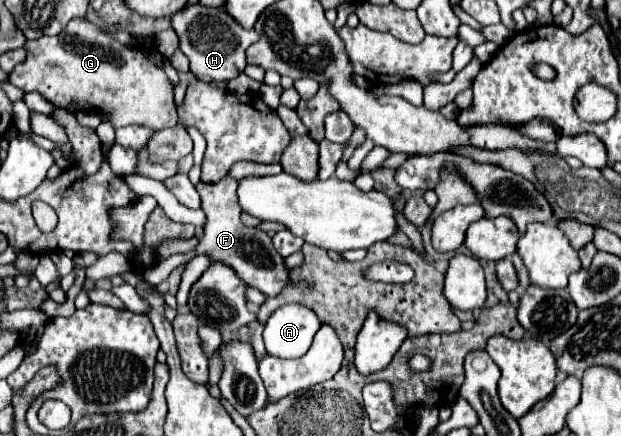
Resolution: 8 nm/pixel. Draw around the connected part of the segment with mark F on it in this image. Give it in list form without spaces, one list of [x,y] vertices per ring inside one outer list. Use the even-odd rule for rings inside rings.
[[[231,176],[223,178],[217,184],[199,182],[195,186],[199,196],[201,196],[201,210],[207,216],[207,222],[203,226],[203,236],[199,238],[199,244],[195,246],[193,252],[169,256],[167,260],[157,262],[157,266],[151,266],[149,270],[145,270],[145,280],[149,284],[157,286],[159,282],[163,282],[169,276],[171,270],[175,270],[177,266],[185,266],[197,254],[207,254],[211,258],[211,262],[225,262],[229,268],[235,270],[235,274],[245,282],[245,286],[257,288],[265,296],[277,296],[289,284],[289,270],[285,270],[285,266],[281,262],[283,258],[275,252],[267,232],[241,224],[239,218],[241,218],[243,210],[237,202],[237,186],[239,186],[239,180],[235,180]],[[273,260],[277,262],[279,268],[263,268],[263,264],[273,264]]]

